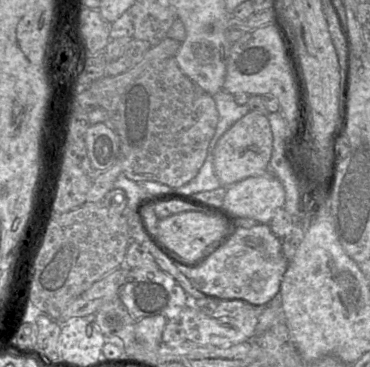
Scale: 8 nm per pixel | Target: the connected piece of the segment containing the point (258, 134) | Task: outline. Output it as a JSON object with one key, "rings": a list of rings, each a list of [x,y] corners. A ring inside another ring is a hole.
{"rings":[[[250,111],[223,134],[214,149],[214,169],[221,186],[230,187],[248,177],[269,171],[272,150],[273,135],[268,117]]]}

